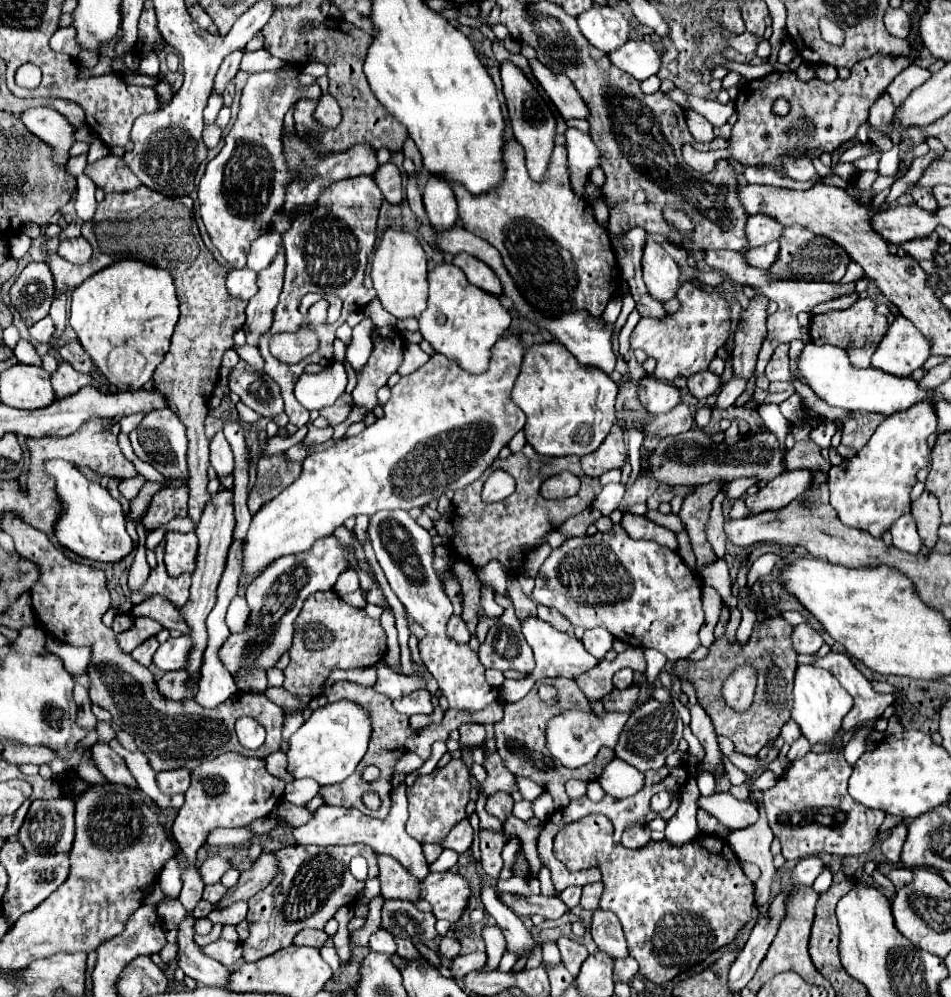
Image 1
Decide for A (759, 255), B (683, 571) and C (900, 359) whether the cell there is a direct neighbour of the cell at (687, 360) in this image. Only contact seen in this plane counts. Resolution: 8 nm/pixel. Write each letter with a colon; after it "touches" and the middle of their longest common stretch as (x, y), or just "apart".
A: apart
B: apart
C: apart

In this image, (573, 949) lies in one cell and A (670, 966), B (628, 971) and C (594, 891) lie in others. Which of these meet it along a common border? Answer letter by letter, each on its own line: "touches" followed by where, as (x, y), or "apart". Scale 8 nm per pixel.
A: apart
B: apart
C: apart

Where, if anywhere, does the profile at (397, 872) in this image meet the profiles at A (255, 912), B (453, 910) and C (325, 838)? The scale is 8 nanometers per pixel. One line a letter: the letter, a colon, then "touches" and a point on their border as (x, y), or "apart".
A: touches (377, 865)
B: touches (420, 890)
C: touches (402, 865)

